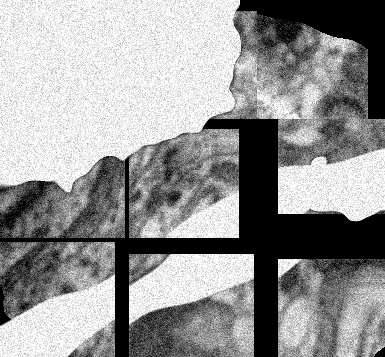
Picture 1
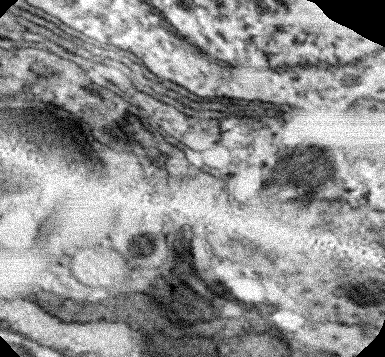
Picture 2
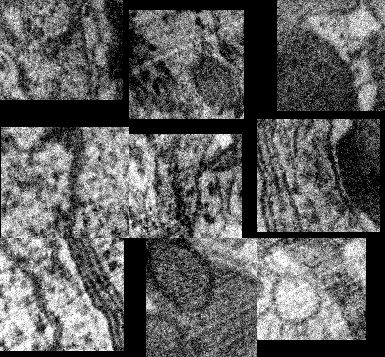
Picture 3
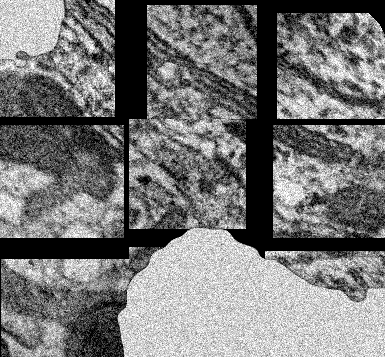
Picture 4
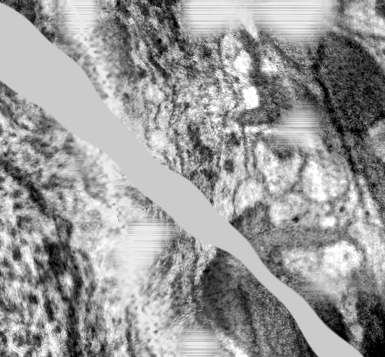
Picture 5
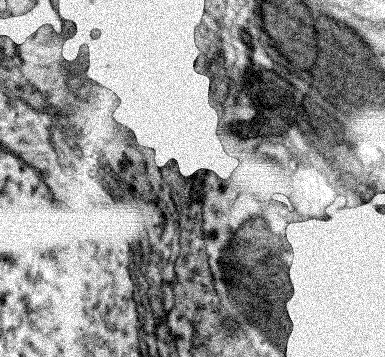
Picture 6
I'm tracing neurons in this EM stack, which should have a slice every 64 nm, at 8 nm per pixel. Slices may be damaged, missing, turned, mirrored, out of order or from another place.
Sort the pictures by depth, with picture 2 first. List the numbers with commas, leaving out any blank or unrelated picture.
2, 1, 5, 3, 6, 4

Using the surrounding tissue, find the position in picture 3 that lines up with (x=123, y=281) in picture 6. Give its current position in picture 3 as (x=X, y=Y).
(x=127, y=175)

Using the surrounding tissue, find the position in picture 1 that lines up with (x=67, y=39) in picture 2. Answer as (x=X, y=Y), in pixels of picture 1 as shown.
(x=32, y=266)

